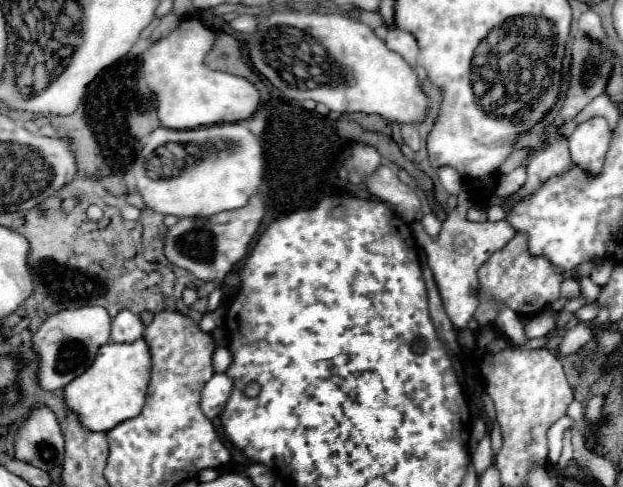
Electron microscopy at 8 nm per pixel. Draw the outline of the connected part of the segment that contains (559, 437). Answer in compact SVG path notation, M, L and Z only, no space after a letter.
M563 417L559 419L557 423L553 423L547 431L547 443L549 443L549 461L551 463L557 463L559 457L561 457L561 451L563 451L563 431L569 429L571 425L575 425L569 417Z

